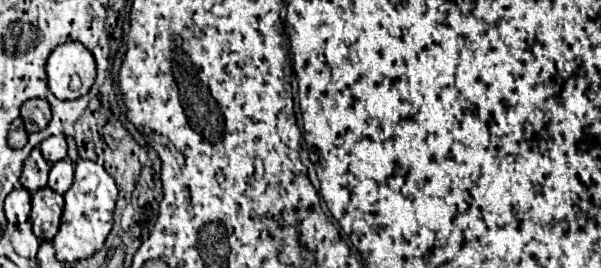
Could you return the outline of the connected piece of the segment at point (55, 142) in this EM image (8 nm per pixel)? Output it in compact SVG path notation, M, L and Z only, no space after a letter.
M50 136L40 144L40 152L44 156L46 162L54 164L58 160L64 160L68 156L68 146L66 146L66 138L60 136Z

